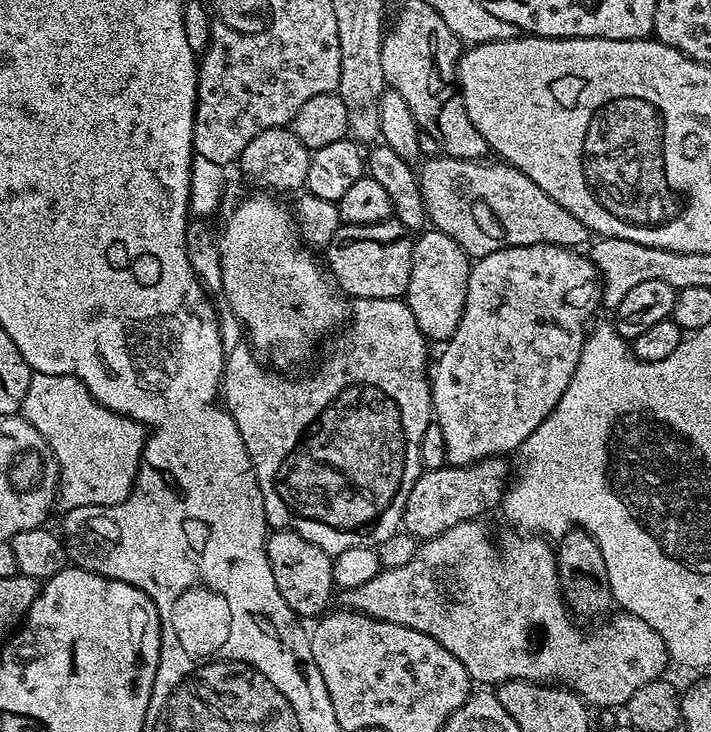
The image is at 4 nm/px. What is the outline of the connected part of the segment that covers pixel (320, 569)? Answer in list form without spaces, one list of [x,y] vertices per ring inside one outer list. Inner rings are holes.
[[[277,528],[269,531],[266,554],[270,570],[274,570],[274,583],[278,586],[278,594],[286,598],[286,606],[290,606],[290,610],[294,610],[301,618],[316,618],[329,611],[328,603],[332,600],[332,592],[334,593],[333,557],[328,556],[326,550],[314,546],[314,542],[306,542],[302,534],[291,532],[289,528]]]

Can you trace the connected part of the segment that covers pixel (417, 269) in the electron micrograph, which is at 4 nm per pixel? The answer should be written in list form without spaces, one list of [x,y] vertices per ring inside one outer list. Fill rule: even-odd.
[[[424,230],[413,239],[406,302],[414,314],[414,322],[418,322],[418,330],[422,330],[429,342],[446,342],[454,330],[458,330],[466,306],[466,286],[471,269],[470,258],[454,238],[435,230]]]

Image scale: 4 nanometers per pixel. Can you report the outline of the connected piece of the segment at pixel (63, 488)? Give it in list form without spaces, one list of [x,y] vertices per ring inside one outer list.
[[[35,373],[30,382],[30,390],[26,390],[22,415],[44,435],[52,448],[56,465],[60,468],[58,500],[61,505],[64,503],[65,509],[121,504],[132,492],[132,486],[136,483],[136,472],[140,468],[140,455],[144,452],[145,425],[131,420],[128,416],[106,410],[106,406],[95,400],[78,377]]]

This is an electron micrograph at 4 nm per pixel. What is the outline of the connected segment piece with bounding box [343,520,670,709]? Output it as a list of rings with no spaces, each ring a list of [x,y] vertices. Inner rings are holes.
[[[480,520],[458,522],[458,526],[450,526],[450,530],[423,541],[417,547],[413,560],[406,562],[406,566],[385,568],[377,576],[370,578],[370,582],[347,589],[343,593],[343,607],[354,612],[360,612],[363,616],[394,622],[398,626],[410,626],[410,630],[418,630],[422,634],[434,638],[434,642],[446,646],[446,650],[450,650],[450,654],[454,654],[454,658],[458,658],[458,662],[462,662],[462,666],[466,666],[469,677],[475,683],[477,680],[480,686],[499,686],[505,684],[507,680],[535,680],[566,687],[579,694],[581,700],[593,709],[616,708],[619,704],[620,707],[627,705],[630,694],[635,694],[641,686],[646,686],[646,682],[654,682],[665,675],[664,667],[669,667],[670,664],[668,647],[664,639],[658,634],[658,630],[654,630],[654,626],[646,626],[646,622],[642,622],[642,618],[620,610],[600,622],[605,622],[605,624],[597,623],[595,625],[597,628],[593,632],[583,632],[582,629],[576,628],[577,621],[566,611],[564,594],[560,591],[560,570],[556,563],[556,553],[553,545],[548,545],[551,543],[539,534],[521,534],[516,530],[508,530],[512,532],[502,533],[500,541],[495,544],[488,537],[488,532],[482,525],[483,523]]]

